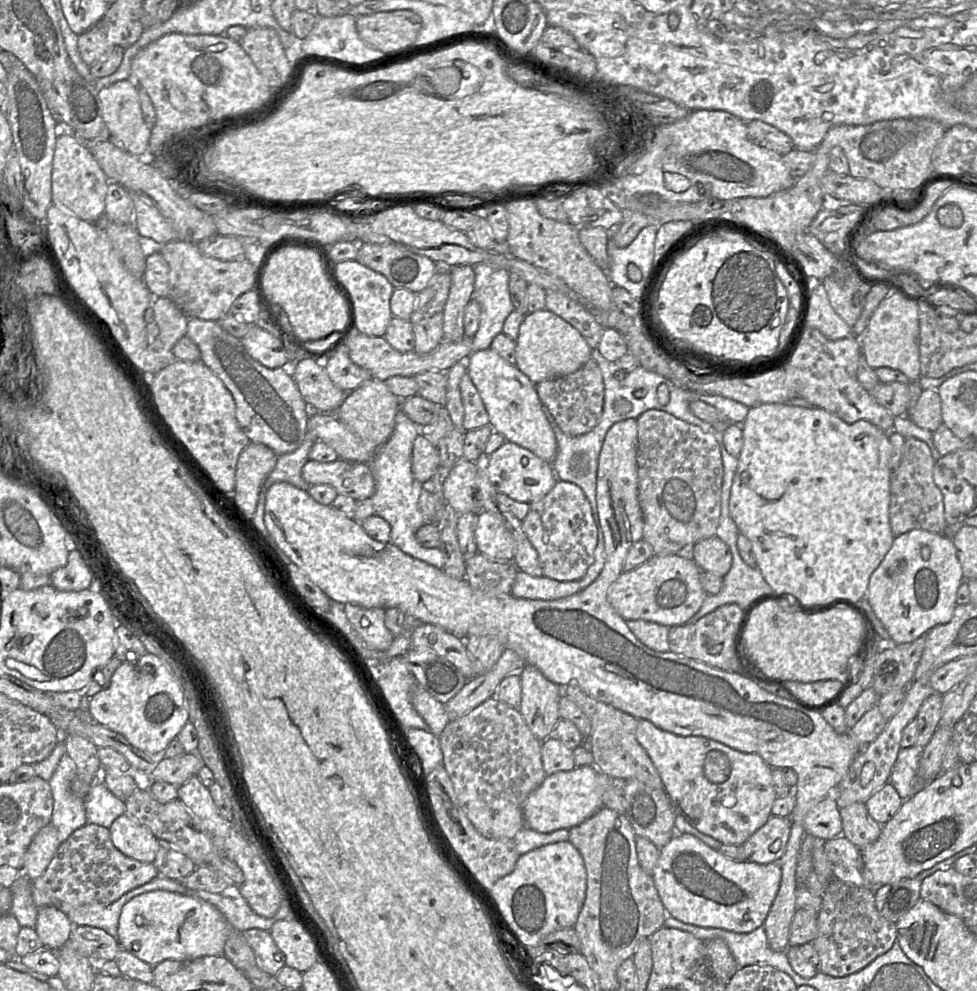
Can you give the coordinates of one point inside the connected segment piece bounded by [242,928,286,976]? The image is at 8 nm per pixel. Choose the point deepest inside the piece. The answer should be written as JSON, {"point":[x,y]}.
{"point":[269,957]}

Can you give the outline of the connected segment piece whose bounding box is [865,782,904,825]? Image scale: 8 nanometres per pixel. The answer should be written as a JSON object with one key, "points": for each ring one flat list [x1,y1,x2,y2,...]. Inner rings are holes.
{"points":[[887,782,873,793,865,805,870,816,884,825,895,816,903,802,896,789]]}

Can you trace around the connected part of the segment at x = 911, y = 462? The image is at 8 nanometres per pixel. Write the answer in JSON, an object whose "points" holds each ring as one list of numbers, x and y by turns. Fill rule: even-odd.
{"points":[[905,438,900,464,890,476,889,520,894,537,914,529,943,533,946,528,943,496,933,480,934,465,931,451,924,441]]}

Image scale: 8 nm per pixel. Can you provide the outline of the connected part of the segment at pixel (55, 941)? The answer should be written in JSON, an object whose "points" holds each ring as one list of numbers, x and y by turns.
{"points":[[57,907,38,908,35,930,44,948,55,952,60,950,71,937,73,928,69,917]]}

